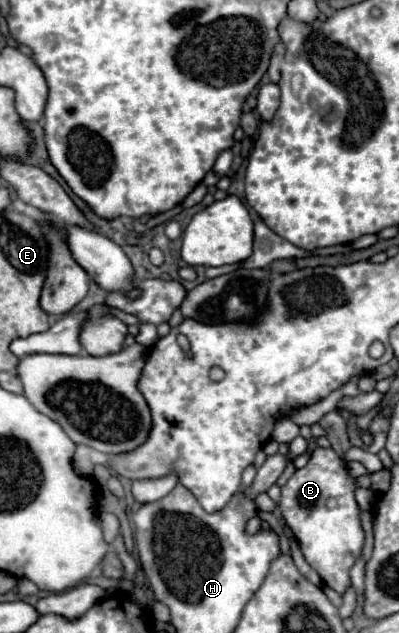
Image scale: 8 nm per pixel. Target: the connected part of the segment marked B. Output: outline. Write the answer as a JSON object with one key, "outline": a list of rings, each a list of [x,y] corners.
{"outline":[[[317,447],[309,463],[297,469],[281,487],[281,515],[299,541],[305,561],[321,575],[323,583],[339,595],[349,587],[349,569],[361,555],[365,539],[359,521],[359,505],[353,497],[355,489],[355,479],[347,473],[337,453],[323,447]]]}

